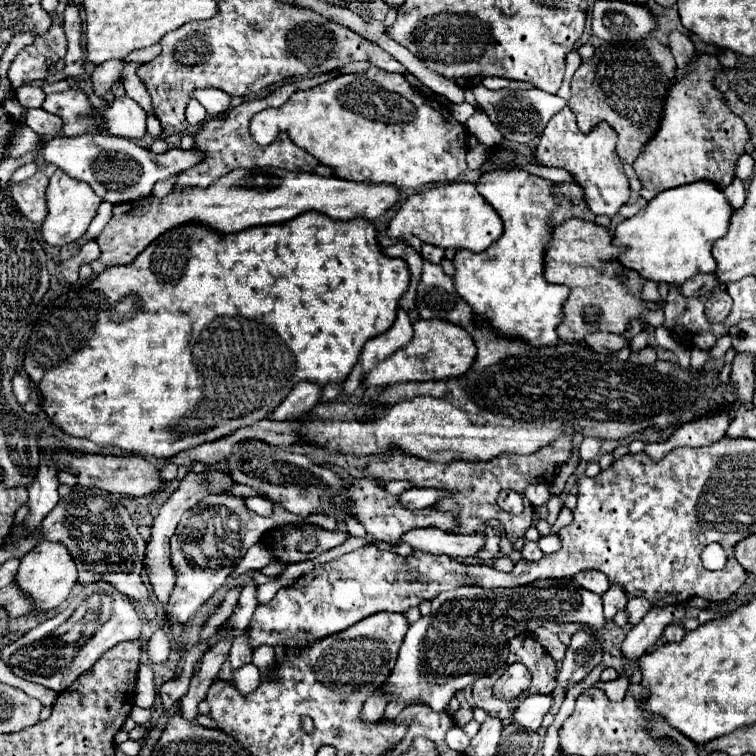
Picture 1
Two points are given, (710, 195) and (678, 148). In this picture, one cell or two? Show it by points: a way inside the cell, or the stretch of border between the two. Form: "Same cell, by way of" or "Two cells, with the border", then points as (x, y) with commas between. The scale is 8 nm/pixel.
Two cells, with the border (648, 201), (652, 201), (658, 194), (666, 190), (693, 184), (697, 181), (712, 181), (712, 184), (715, 184), (722, 190)

